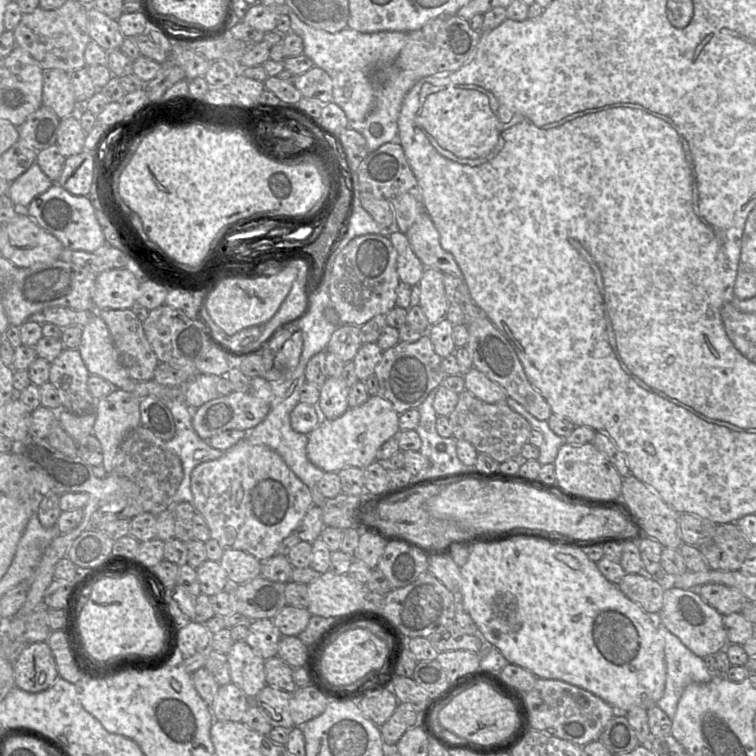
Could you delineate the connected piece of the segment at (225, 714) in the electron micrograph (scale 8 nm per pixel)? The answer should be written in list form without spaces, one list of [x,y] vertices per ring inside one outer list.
[[[234,683],[220,685],[210,705],[215,720],[241,722],[251,699]]]

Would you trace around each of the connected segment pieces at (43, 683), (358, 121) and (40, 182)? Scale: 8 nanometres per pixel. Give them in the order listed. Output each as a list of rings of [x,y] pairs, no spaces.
[[[46,641],[29,644],[13,664],[15,686],[27,692],[41,692],[59,677],[53,653]]]
[[[286,4],[271,7],[281,8],[281,14],[289,16],[291,31],[303,41],[303,54],[311,59],[314,66],[323,69],[330,76],[332,102],[344,111],[348,128],[364,136],[368,154],[387,142],[397,140],[402,102],[413,83],[419,80],[416,73],[394,66],[394,60],[405,45],[408,33],[362,33],[348,27],[330,33],[307,25]]]
[[[35,162],[9,184],[7,195],[18,209],[26,209],[34,198],[47,191],[52,184],[53,182]]]

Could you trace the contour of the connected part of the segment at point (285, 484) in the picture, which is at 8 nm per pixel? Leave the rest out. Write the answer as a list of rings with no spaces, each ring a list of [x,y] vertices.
[[[244,439],[223,451],[220,458],[199,464],[192,472],[191,491],[194,508],[205,519],[211,539],[216,540],[224,550],[241,550],[261,562],[277,554],[281,542],[295,532],[313,505],[310,488],[277,452],[262,443],[250,443]]]

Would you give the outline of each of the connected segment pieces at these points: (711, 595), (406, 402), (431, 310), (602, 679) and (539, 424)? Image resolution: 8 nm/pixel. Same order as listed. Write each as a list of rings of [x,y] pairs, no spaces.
[[[708,583],[698,589],[702,598],[723,616],[740,612],[747,601],[744,594],[736,588],[723,584]]]
[[[427,333],[416,342],[400,341],[382,352],[381,360],[375,367],[374,375],[378,379],[379,395],[391,402],[398,414],[418,408],[431,391],[442,385],[447,376],[442,370],[442,359],[436,354]]]
[[[426,268],[417,285],[420,289],[419,306],[431,326],[446,317],[450,305],[445,293],[443,276],[444,273],[440,270]]]
[[[517,537],[495,544],[479,543],[470,548],[467,562],[460,567],[461,589],[459,600],[482,633],[486,643],[494,645],[511,663],[523,667],[537,678],[556,679],[583,688],[600,697],[615,708],[617,712],[626,713],[633,708],[650,709],[656,706],[664,694],[666,682],[666,663],[664,641],[657,629],[657,619],[646,613],[642,607],[628,598],[617,584],[610,582],[599,570],[585,550],[551,545],[548,542]]]
[[[507,397],[506,403],[515,412],[523,416],[531,425],[532,429],[540,430],[543,434],[543,442],[539,447],[540,453],[538,462],[541,465],[554,463],[560,447],[565,443],[565,440],[555,434],[548,425],[547,421],[538,420],[531,413],[529,413],[516,400]]]

